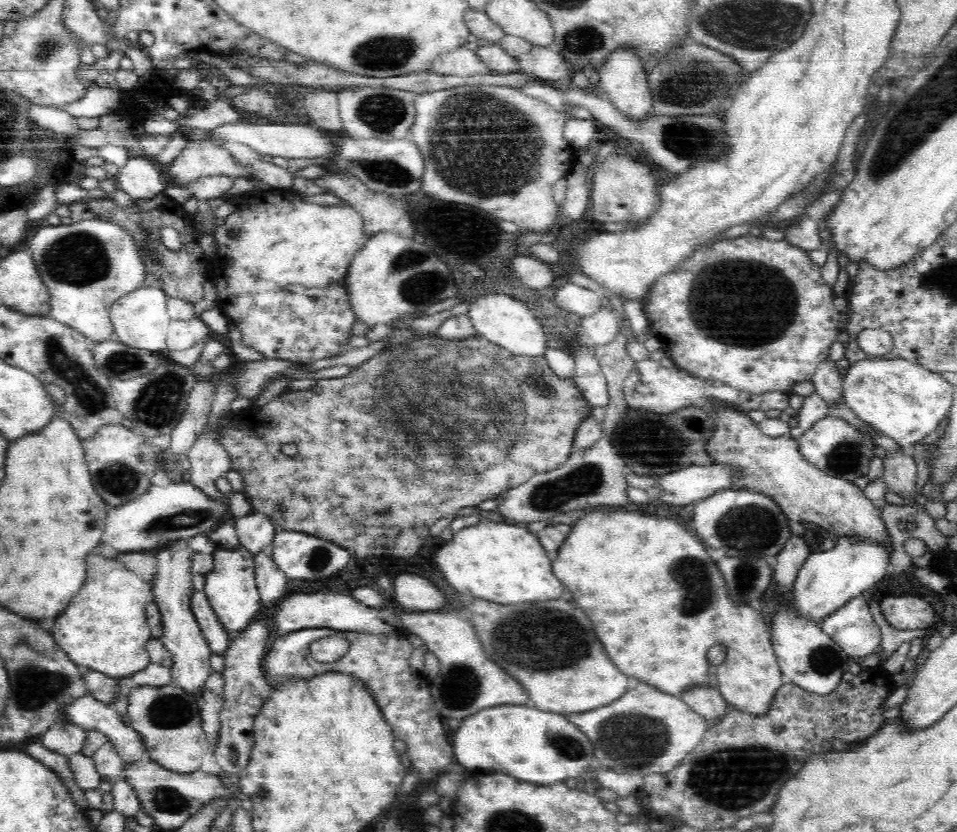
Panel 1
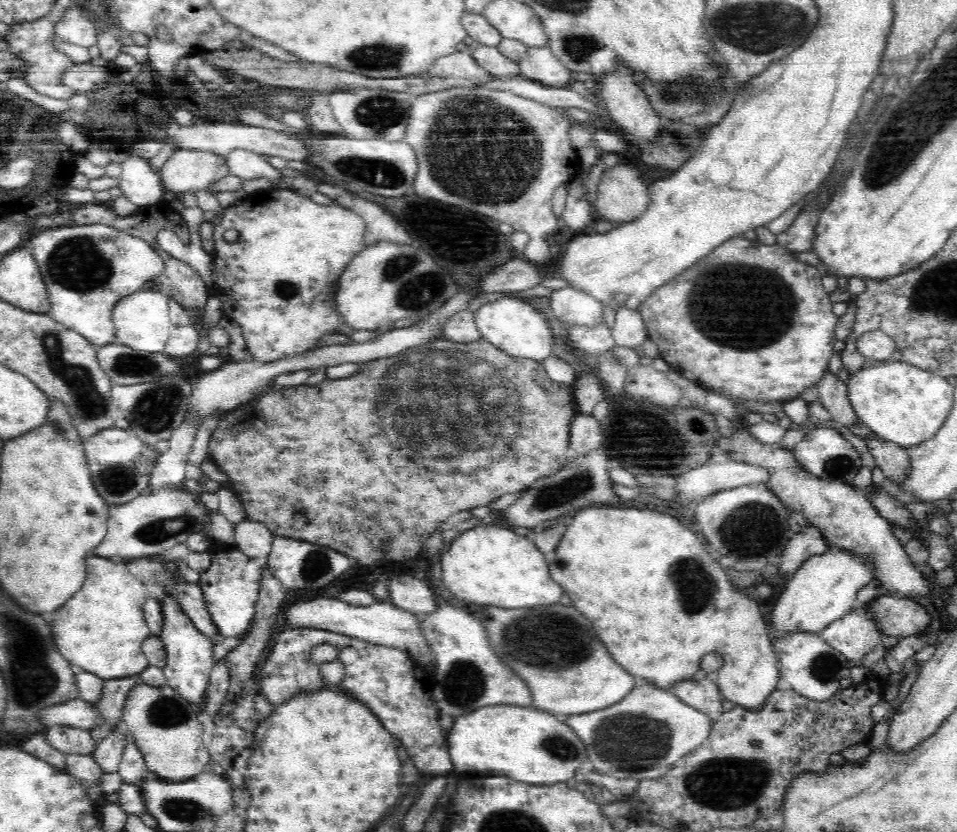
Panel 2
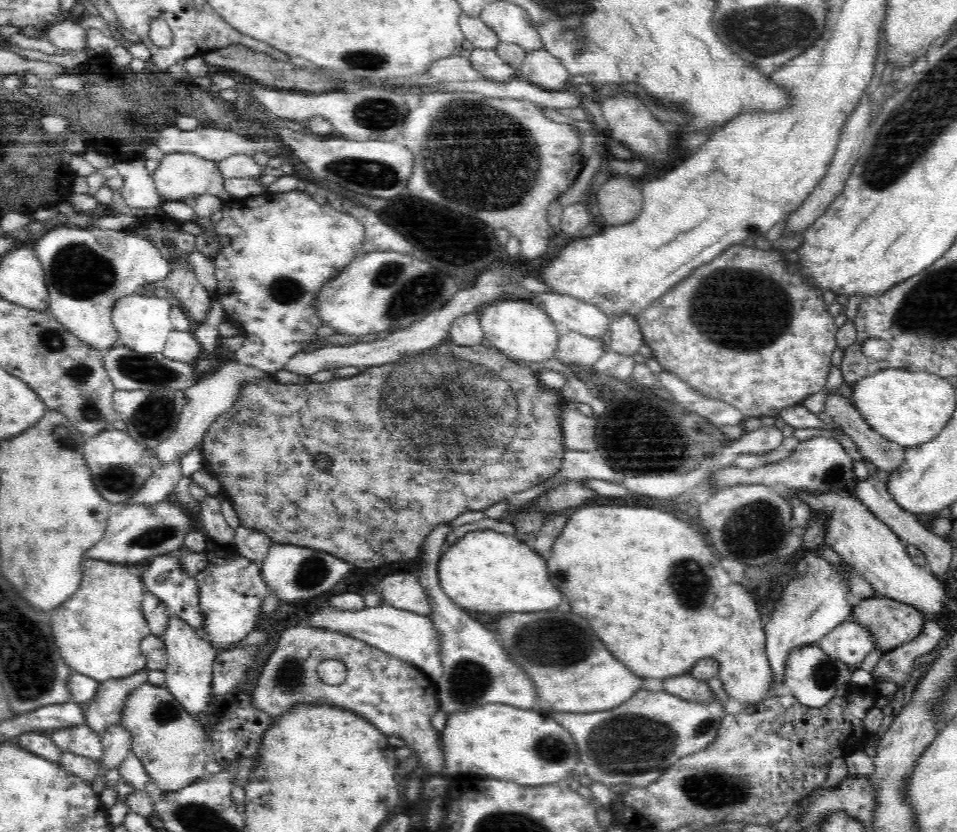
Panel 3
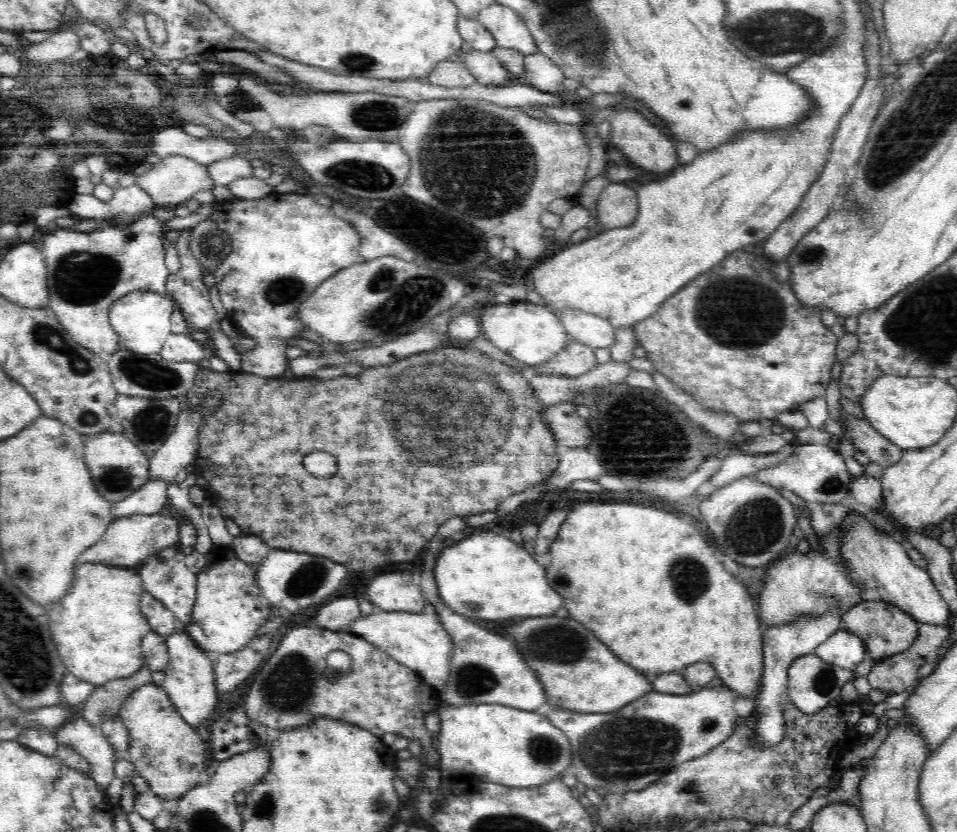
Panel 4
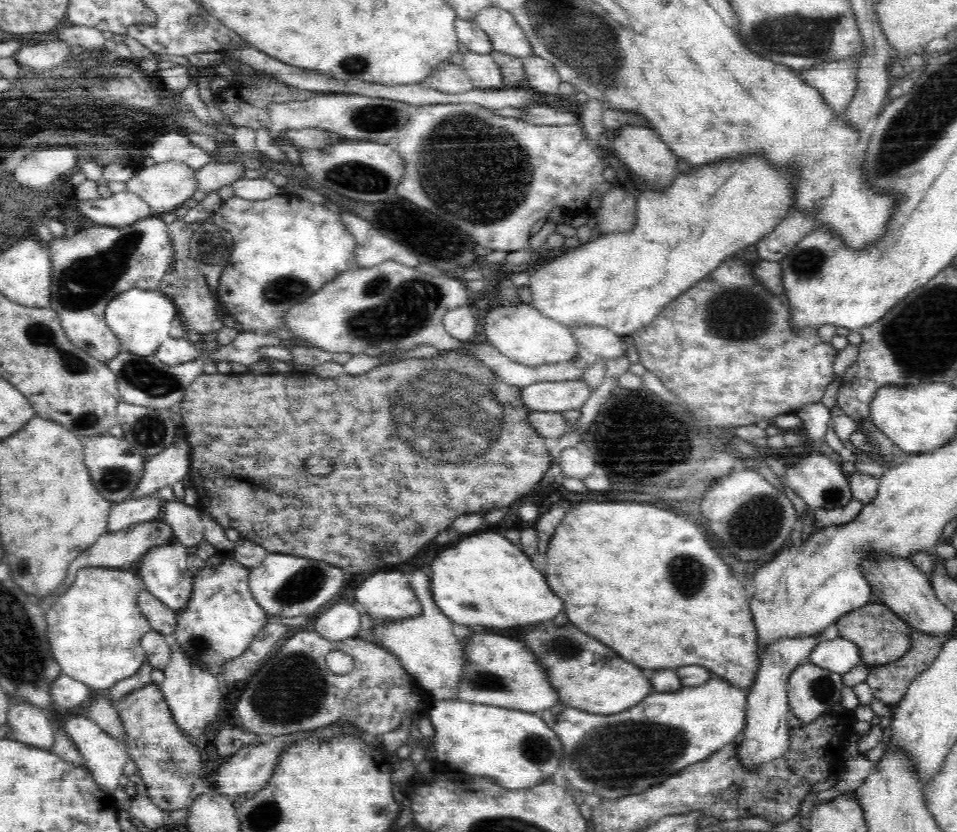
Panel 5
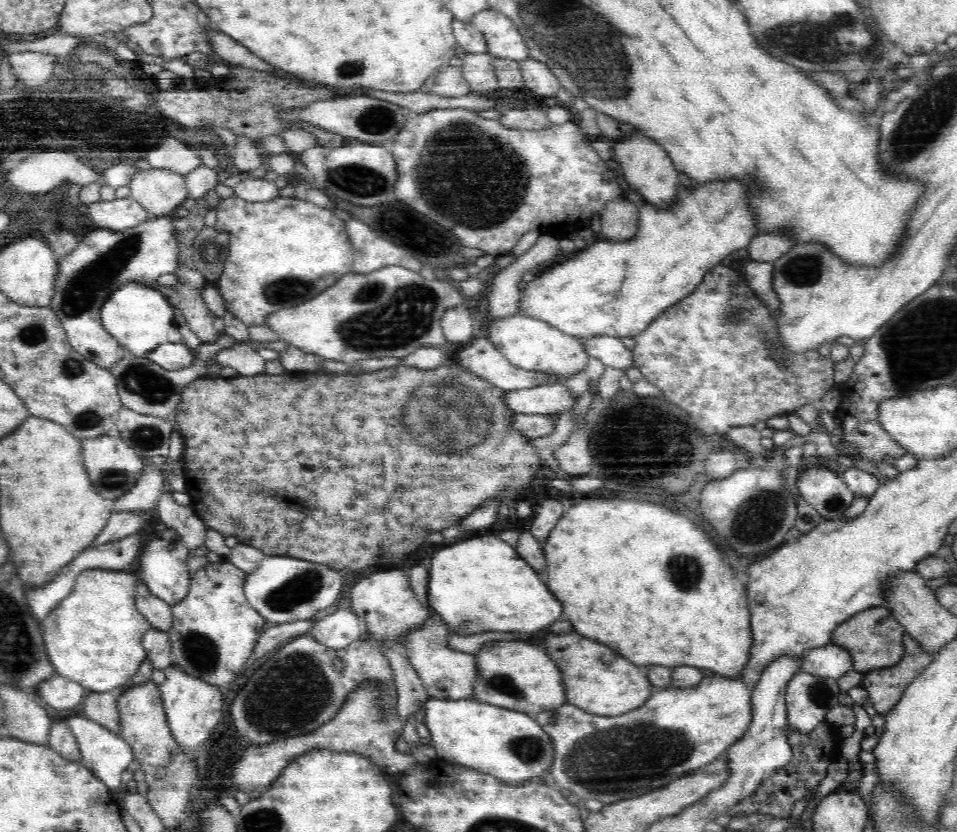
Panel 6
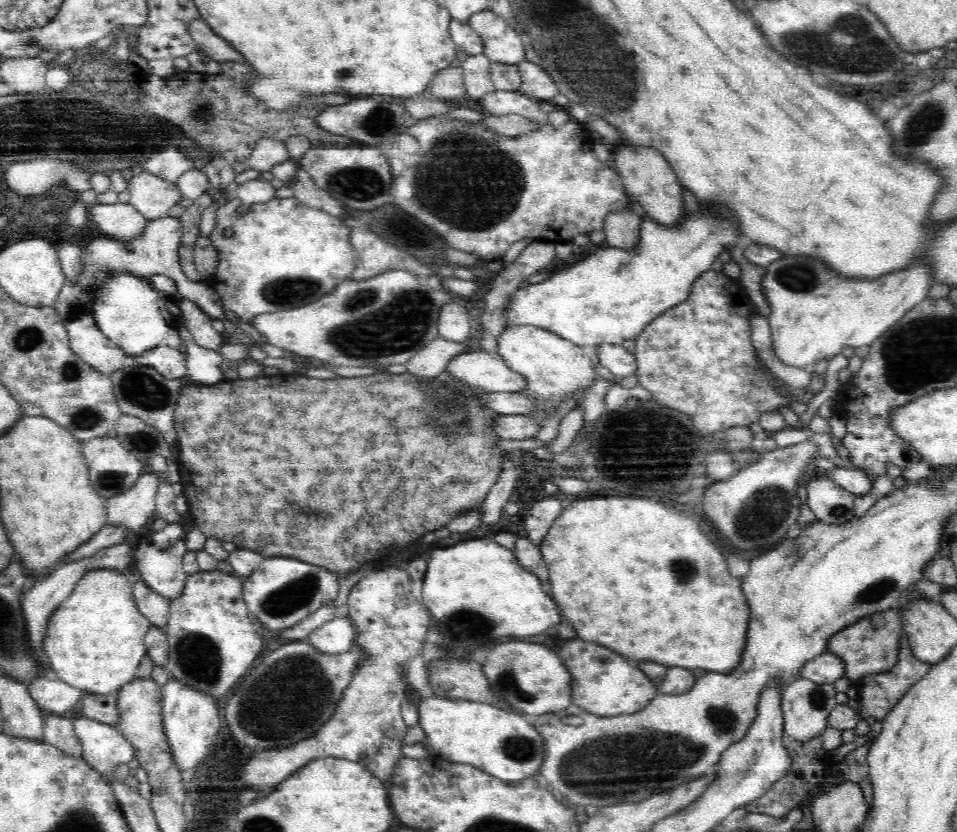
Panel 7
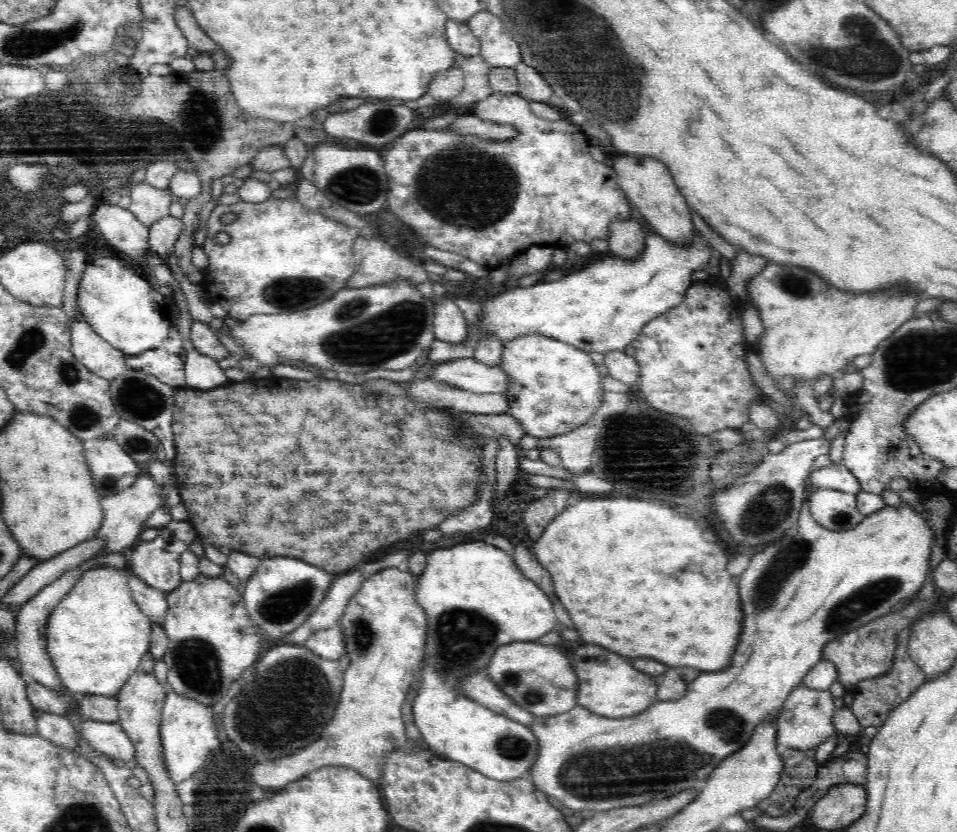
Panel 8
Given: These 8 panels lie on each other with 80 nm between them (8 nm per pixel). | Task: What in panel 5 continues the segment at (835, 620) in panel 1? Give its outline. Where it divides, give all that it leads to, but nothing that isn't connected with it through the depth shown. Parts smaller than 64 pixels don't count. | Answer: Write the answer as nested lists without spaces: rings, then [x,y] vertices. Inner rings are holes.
[[[833,635],[819,642],[809,654],[809,662],[840,675],[848,673],[861,660],[861,651],[849,639]]]

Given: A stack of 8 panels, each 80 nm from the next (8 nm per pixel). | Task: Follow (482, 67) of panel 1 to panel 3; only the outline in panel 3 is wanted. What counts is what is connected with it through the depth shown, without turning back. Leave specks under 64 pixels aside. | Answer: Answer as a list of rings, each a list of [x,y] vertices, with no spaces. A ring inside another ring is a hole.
[[[457,52],[452,56],[440,58],[432,63],[429,70],[430,78],[435,82],[466,82],[466,80],[478,80],[483,74],[473,69],[468,56],[465,53]]]

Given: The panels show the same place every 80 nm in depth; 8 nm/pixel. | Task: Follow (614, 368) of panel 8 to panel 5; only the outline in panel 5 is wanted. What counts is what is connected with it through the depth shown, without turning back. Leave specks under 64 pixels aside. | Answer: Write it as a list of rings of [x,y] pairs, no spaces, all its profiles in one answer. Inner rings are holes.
[[[580,324],[570,326],[570,330],[580,347],[605,358],[606,361],[626,356],[628,345],[624,345],[623,340],[605,326]]]

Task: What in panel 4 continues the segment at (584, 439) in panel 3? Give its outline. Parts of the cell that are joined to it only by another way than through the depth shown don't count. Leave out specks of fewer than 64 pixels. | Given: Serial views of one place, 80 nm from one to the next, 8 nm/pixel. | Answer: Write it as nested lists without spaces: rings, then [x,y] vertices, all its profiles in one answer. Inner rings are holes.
[[[562,402],[544,412],[546,423],[552,427],[562,449],[587,446],[591,441],[591,428],[587,419],[575,413],[575,405]]]

